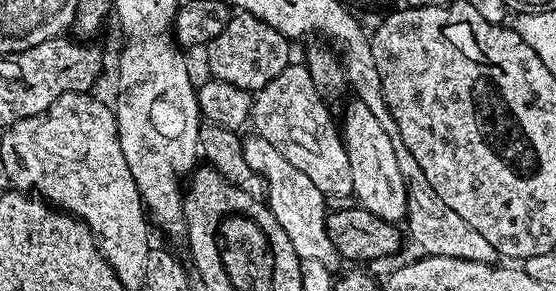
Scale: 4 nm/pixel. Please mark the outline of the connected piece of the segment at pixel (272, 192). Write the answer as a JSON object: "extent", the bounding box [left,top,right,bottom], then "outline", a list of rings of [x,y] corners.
{"extent":[242,134,340,270],"outline":[[[250,134],[250,137],[247,135],[243,139],[242,145],[244,158],[248,158],[248,166],[252,166],[252,170],[264,184],[266,180],[265,195],[268,197],[270,209],[272,214],[276,214],[276,222],[280,222],[284,234],[288,234],[292,250],[296,250],[302,261],[316,258],[316,262],[324,262],[324,266],[331,270],[337,269],[340,257],[336,246],[332,246],[326,229],[327,197],[308,179],[308,174],[300,174],[300,170],[296,170],[296,166],[292,166],[292,162],[288,162],[288,158],[284,158],[284,154],[280,154],[280,150],[272,146],[272,142],[257,134]]]}

